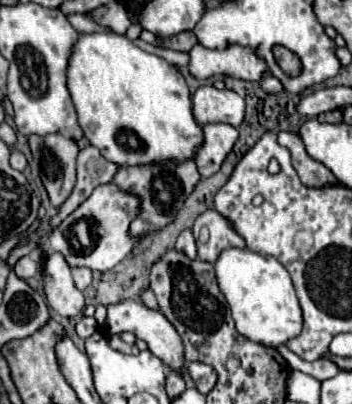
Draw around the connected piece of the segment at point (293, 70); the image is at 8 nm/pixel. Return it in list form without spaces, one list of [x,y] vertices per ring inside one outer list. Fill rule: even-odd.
[[[276,46],[276,50],[272,50],[276,54],[276,62],[278,66],[288,74],[288,76],[298,76],[302,70],[302,62],[296,54],[292,54],[288,48],[284,46]]]

